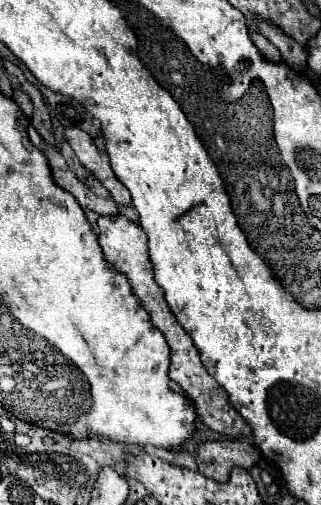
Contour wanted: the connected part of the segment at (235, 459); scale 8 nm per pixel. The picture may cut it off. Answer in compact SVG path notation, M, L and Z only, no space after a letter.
M247 440L207 442L197 448L199 472L215 482L227 482L233 468L251 470L261 458L261 450Z

